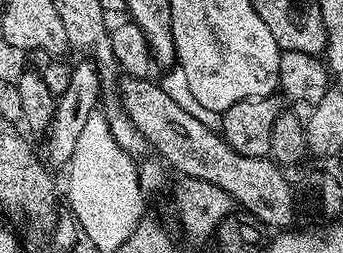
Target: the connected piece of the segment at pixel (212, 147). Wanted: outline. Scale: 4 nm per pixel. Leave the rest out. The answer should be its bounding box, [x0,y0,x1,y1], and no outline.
[118,76,296,231]

